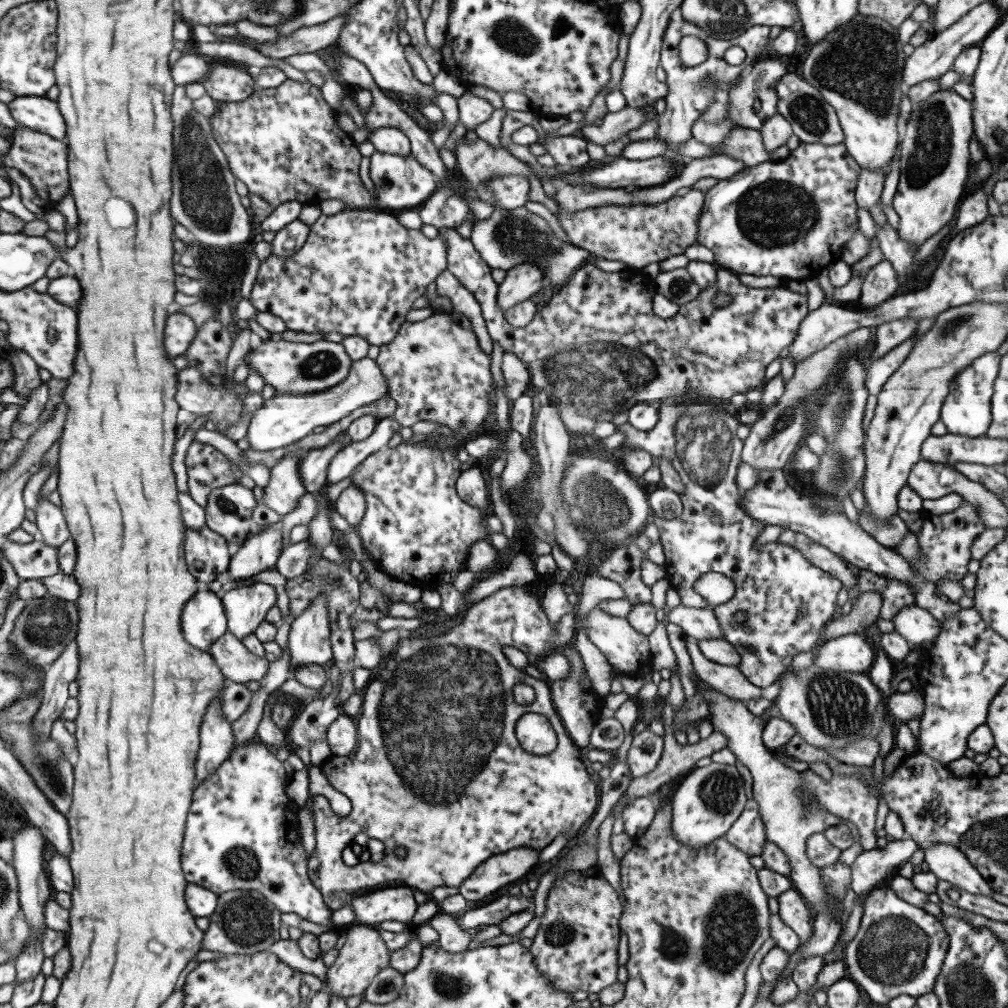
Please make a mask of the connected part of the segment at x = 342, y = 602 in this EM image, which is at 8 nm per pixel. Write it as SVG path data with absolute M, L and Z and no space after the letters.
M344 546L341 548L343 554L343 564L336 564L324 558L313 564L311 572L305 571L305 574L297 576L295 579L289 580L286 583L286 592L289 596L290 612L295 618L309 606L311 601L320 593L324 593L328 598L328 621L330 622L330 643L333 653L333 659L337 663L341 674L340 693L337 696L339 706L343 706L350 695L355 694L355 687L353 686L352 672L356 670L357 664L355 661L355 647L354 647L354 632L349 628L350 617L356 612L360 600L360 585L358 579L351 575L349 564L354 559L352 551Z

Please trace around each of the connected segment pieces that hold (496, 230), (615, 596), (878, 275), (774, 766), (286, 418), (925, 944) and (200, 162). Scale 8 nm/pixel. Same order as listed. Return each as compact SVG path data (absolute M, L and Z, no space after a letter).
M502 208L494 209L490 218L475 221L469 239L491 269L508 271L517 264L529 262L543 270L552 286L564 286L577 268L592 259L590 252L558 238L544 218L532 214L526 208L516 208L510 212Z
M588 575L583 583L582 595L576 604L579 614L588 614L594 607L605 600L622 600L627 598L624 589L613 580L598 575Z
M884 259L868 271L858 302L873 308L890 299L900 288L894 267Z
M697 675L694 676L694 684L697 690L702 689L708 693L709 720L714 730L727 738L727 747L734 753L736 759L748 768L753 777L753 799L758 803L766 838L781 848L788 857L791 866L788 877L793 882L793 888L804 897L814 912L818 912L822 905L828 903L829 895L821 879L821 869L812 864L807 855L806 841L811 834L823 832L828 827L840 824L842 820L834 818L834 815L831 815L816 797L803 789L803 778L800 773L776 760L763 743L765 722L754 716L752 711L748 711L744 702L721 694L719 691L714 692Z
M366 357L354 360L347 378L331 389L308 394L275 393L270 399L264 400L263 405L251 415L244 440L248 440L255 451L282 448L310 435L318 426L328 427L338 423L357 408L372 404L388 392L387 378L374 359Z
M887 883L864 897L860 928L843 951L846 976L879 1004L901 994L918 998L932 992L949 947L949 936L940 919L898 898Z
M175 86L171 115L174 164L170 214L173 220L186 227L202 244L222 248L246 242L252 232L252 214L241 204L241 197L236 192L236 178L230 172L220 145L214 140L211 120L194 108L185 86Z

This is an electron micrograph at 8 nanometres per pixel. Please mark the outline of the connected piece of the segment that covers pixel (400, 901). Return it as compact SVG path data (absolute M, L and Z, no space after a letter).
M400 886L377 888L367 895L354 897L350 900L355 914L352 924L378 926L384 920L408 924L418 908L414 893L413 887Z

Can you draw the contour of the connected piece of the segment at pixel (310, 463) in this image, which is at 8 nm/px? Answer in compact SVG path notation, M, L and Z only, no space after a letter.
M330 441L326 446L306 453L299 473L308 493L316 493L327 485L327 474L333 458L345 446L340 441Z

